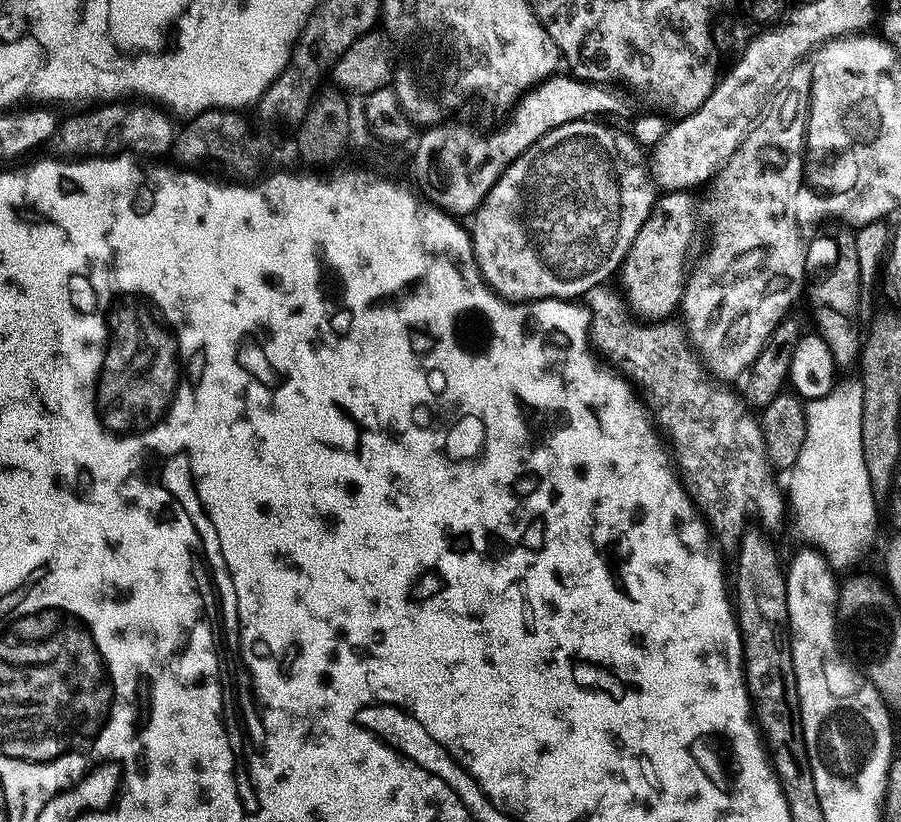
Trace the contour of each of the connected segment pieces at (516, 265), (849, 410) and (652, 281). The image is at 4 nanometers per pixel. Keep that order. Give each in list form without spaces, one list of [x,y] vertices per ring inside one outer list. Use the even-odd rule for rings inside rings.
[[[503,173],[500,180],[490,186],[490,190],[484,195],[483,202],[478,205],[471,220],[474,256],[488,287],[497,296],[513,302],[531,302],[541,298],[576,298],[585,291],[585,284],[568,284],[568,280],[556,280],[552,272],[544,272],[544,268],[540,268],[540,260],[532,256],[532,248],[524,244],[524,236],[520,236],[520,228],[516,228],[516,176],[507,176]]]
[[[855,375],[841,377],[828,395],[807,401],[800,447],[782,485],[805,541],[832,558],[858,551],[876,532],[877,497],[862,449],[863,409],[864,387]]]
[[[687,191],[682,192],[664,192],[663,195],[655,201],[654,207],[649,211],[648,220],[645,221],[643,225],[641,225],[640,229],[636,232],[635,236],[631,240],[631,243],[627,245],[626,251],[622,256],[622,263],[619,265],[618,273],[620,272],[620,284],[619,287],[622,289],[623,299],[626,301],[627,307],[631,309],[633,313],[640,314],[642,312],[643,317],[646,318],[664,318],[668,311],[675,309],[677,307],[678,301],[682,295],[682,285],[686,280],[686,268],[684,272],[684,259],[688,256],[688,247],[692,244],[692,235],[696,232],[696,216],[692,213],[692,200]]]

